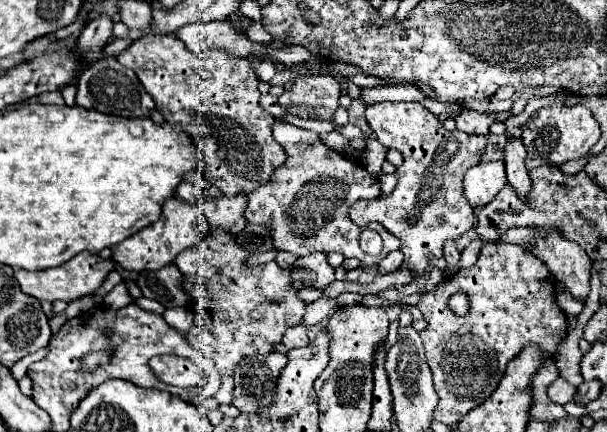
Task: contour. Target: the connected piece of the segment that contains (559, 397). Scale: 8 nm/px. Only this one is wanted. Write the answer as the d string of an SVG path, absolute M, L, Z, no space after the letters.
M557 379L557 381L553 381L551 385L549 385L549 389L547 389L547 395L549 395L549 399L553 401L553 403L559 403L559 405L565 405L565 403L569 403L569 399L573 399L573 395L575 395L575 387L571 385L571 383L567 383L565 379Z

